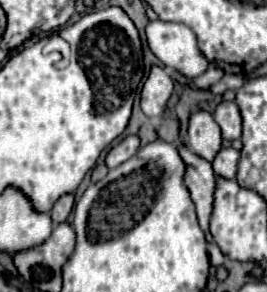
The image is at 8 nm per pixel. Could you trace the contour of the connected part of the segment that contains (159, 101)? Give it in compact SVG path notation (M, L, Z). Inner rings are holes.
M152 67L150 77L142 89L142 113L146 117L162 117L166 111L166 103L174 91L174 81L162 67Z

